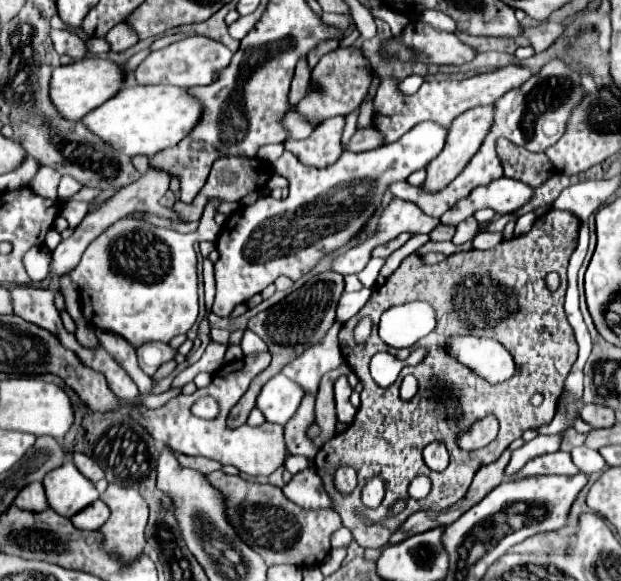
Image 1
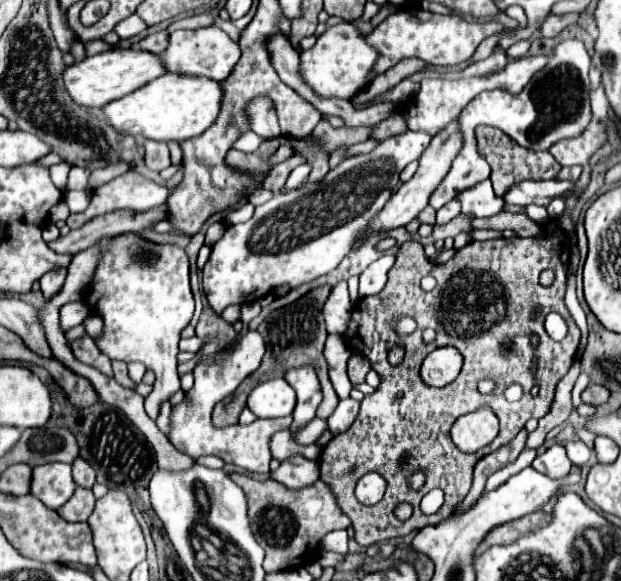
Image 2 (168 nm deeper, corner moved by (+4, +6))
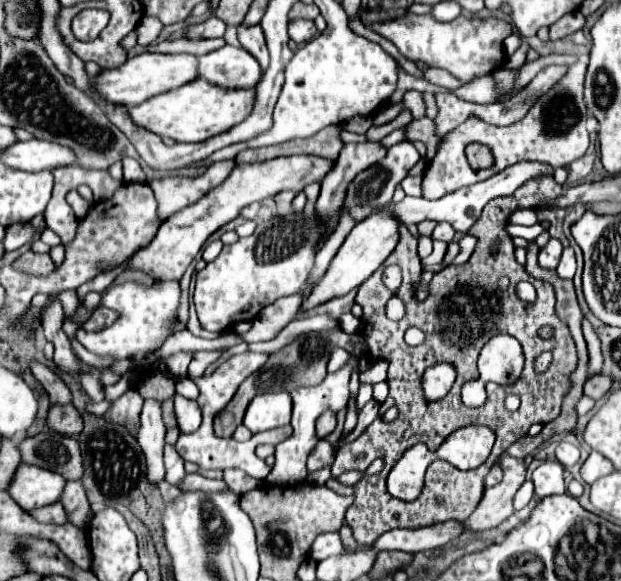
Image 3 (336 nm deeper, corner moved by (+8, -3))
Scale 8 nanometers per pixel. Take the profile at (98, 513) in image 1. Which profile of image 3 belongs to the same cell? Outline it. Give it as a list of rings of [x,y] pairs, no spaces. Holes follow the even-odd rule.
[[[53,502],[51,506],[39,508],[39,510],[29,510],[29,514],[37,522],[51,522],[51,524],[67,524],[67,514],[61,506],[61,502]]]

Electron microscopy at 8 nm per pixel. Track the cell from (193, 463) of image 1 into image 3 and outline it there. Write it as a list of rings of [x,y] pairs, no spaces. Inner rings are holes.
[[[73,404],[51,406],[47,416],[47,426],[65,436],[77,436],[83,430],[83,418]]]

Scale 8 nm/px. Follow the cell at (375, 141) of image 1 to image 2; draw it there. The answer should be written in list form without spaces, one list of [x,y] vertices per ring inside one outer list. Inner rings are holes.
[[[397,113],[397,115],[391,115],[389,119],[381,121],[379,125],[375,125],[373,131],[371,131],[371,139],[383,141],[383,139],[393,137],[393,135],[399,135],[399,133],[403,133],[403,131],[407,131],[407,125],[405,125],[403,117]]]

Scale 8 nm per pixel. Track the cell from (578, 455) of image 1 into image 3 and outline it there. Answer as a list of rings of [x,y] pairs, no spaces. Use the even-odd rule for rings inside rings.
[[[559,442],[557,446],[557,460],[563,466],[573,466],[579,462],[579,448],[569,444],[569,442]]]

